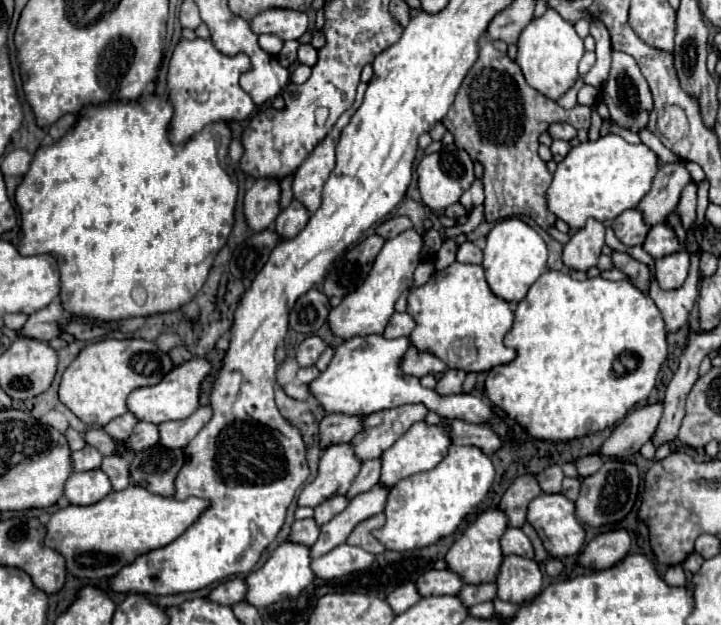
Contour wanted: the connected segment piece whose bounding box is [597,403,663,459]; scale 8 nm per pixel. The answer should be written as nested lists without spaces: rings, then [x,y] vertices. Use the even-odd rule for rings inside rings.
[[[653,403],[635,409],[623,419],[619,427],[615,427],[611,437],[603,443],[603,447],[597,453],[617,459],[627,459],[639,453],[639,449],[655,433],[661,415],[663,415],[663,403]]]

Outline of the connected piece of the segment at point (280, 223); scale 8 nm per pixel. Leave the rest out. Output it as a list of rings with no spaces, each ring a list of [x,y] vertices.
[[[293,199],[291,205],[285,207],[285,209],[279,213],[275,225],[277,225],[279,235],[295,237],[295,235],[303,229],[303,225],[307,225],[307,221],[309,221],[309,213],[307,213],[305,205],[303,205],[301,201]]]

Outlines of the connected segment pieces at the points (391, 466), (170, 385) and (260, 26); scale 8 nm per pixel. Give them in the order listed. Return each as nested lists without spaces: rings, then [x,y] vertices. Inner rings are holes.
[[[419,421],[415,425],[411,425],[411,429],[399,437],[399,441],[395,441],[395,445],[391,445],[391,449],[387,449],[381,455],[383,467],[381,467],[381,483],[387,487],[393,487],[395,483],[399,483],[401,479],[419,473],[419,471],[429,471],[433,467],[437,467],[449,451],[451,445],[451,437],[449,437],[449,429],[439,423],[439,425],[427,425],[425,421]]]
[[[193,357],[191,361],[171,369],[171,373],[167,373],[167,377],[159,381],[159,385],[135,389],[131,397],[127,399],[129,411],[135,413],[139,421],[149,421],[155,425],[165,423],[165,421],[175,421],[175,419],[187,419],[199,407],[201,383],[209,373],[211,373],[211,363],[205,357]]]
[[[267,9],[251,21],[255,33],[271,33],[283,41],[299,39],[309,27],[309,17],[305,11],[293,9]]]

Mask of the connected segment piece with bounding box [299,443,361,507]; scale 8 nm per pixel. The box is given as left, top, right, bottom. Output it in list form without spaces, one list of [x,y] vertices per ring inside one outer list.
[[[337,443],[323,449],[319,461],[319,475],[299,495],[299,505],[317,507],[323,499],[345,495],[359,475],[361,461],[355,457],[351,443]]]

